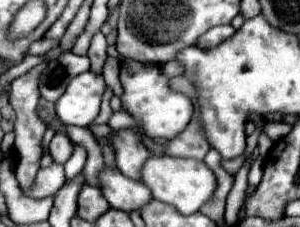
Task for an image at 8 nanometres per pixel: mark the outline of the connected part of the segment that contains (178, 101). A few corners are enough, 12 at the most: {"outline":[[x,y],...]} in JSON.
{"outline":[[123,59],[127,113],[151,139],[173,139],[191,121],[189,97],[159,65]]}

